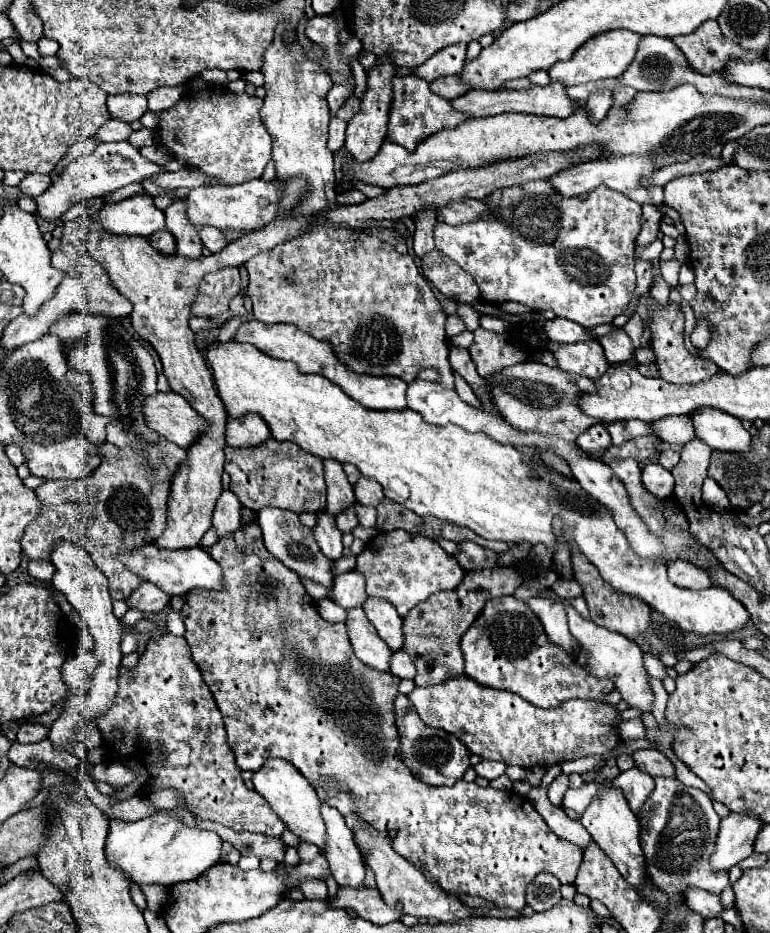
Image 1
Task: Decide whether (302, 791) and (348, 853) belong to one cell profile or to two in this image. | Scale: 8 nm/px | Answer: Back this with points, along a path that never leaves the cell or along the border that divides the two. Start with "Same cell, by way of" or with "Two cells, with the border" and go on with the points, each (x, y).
Two cells, with the border (321, 848), (325, 846), (326, 837), (325, 822), (324, 819), (321, 817), (320, 812), (320, 806), (322, 802)

